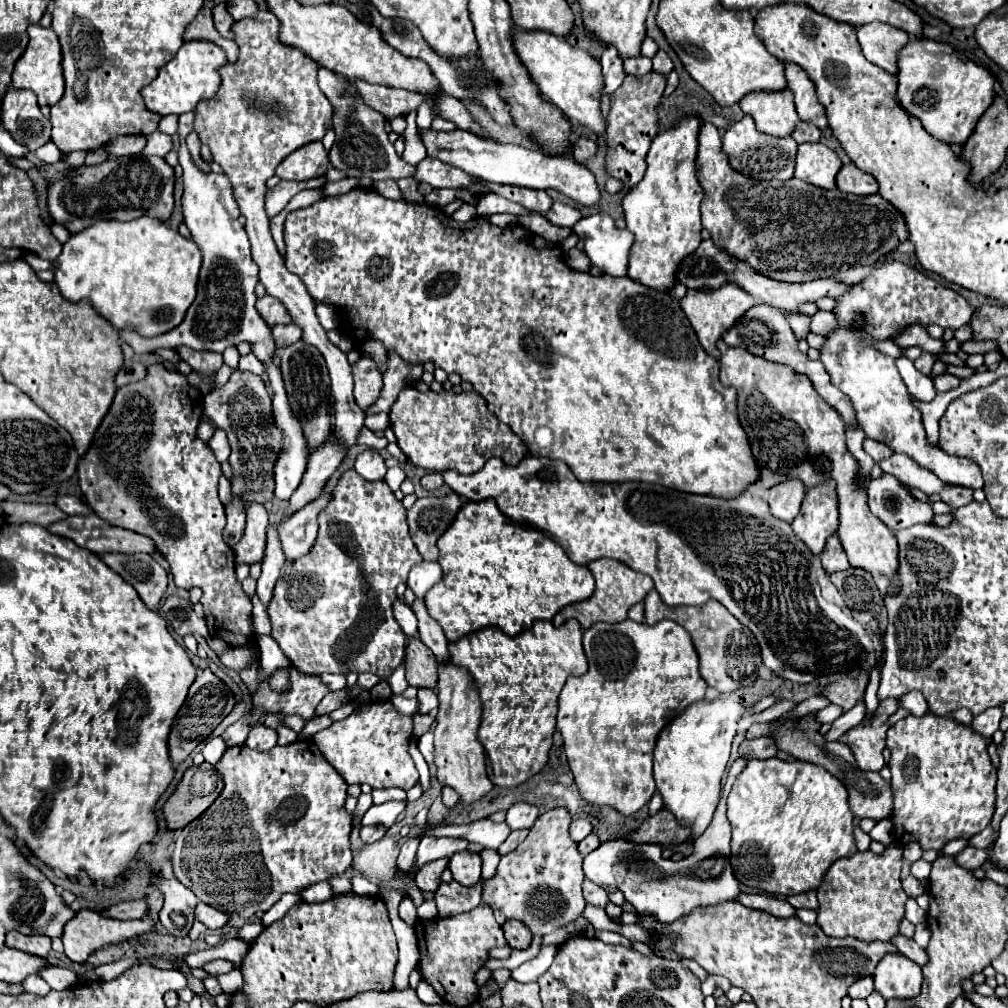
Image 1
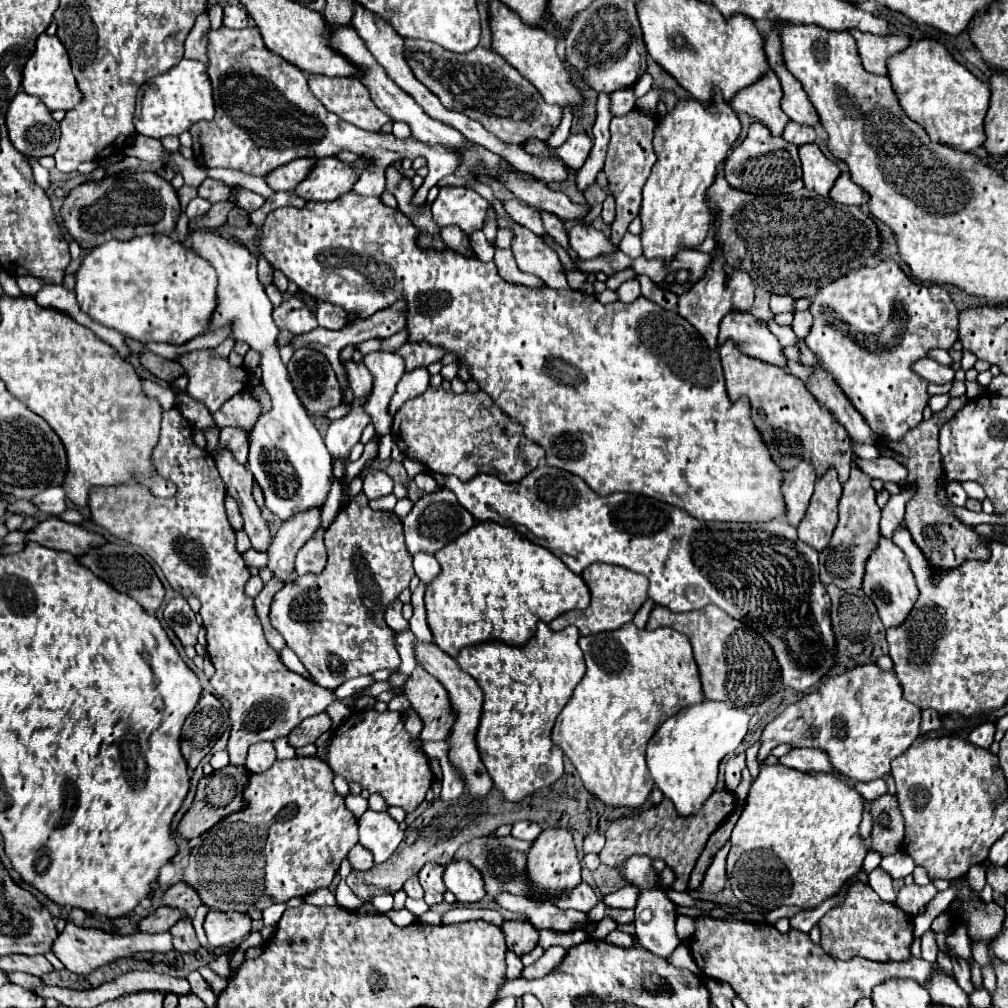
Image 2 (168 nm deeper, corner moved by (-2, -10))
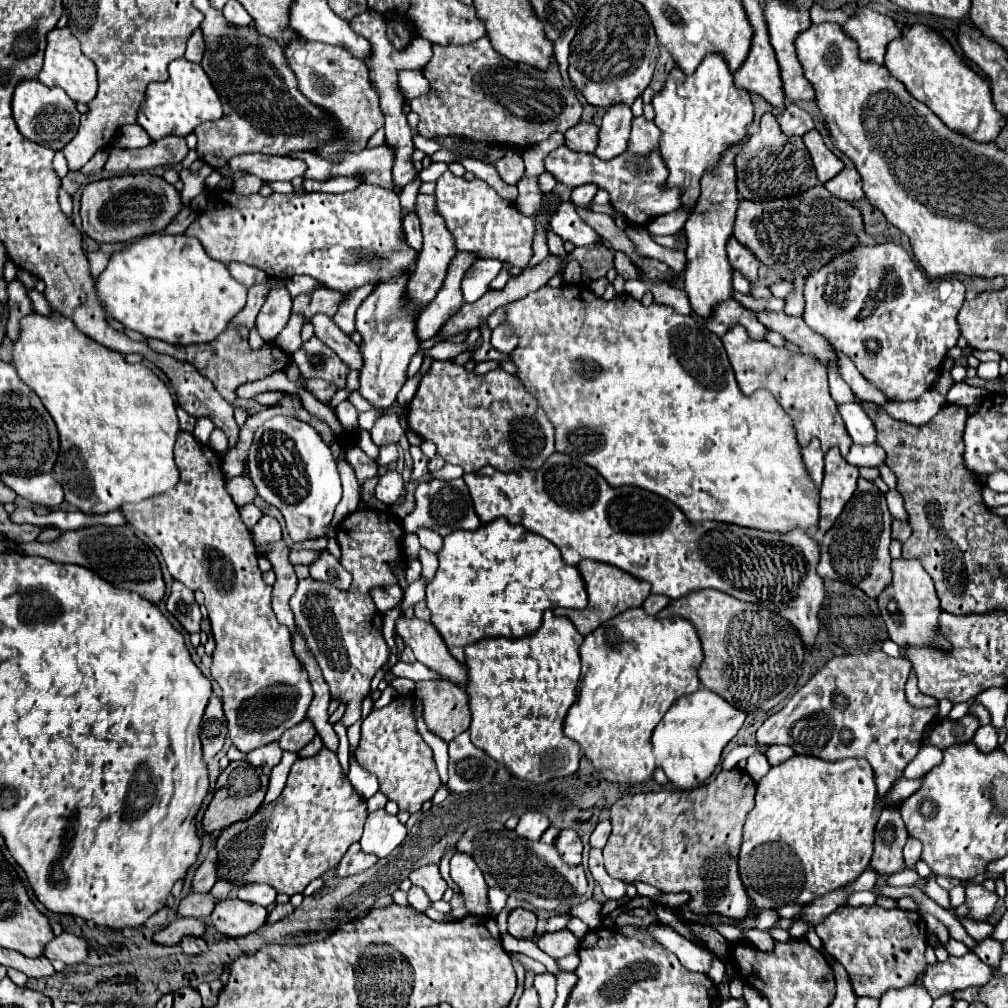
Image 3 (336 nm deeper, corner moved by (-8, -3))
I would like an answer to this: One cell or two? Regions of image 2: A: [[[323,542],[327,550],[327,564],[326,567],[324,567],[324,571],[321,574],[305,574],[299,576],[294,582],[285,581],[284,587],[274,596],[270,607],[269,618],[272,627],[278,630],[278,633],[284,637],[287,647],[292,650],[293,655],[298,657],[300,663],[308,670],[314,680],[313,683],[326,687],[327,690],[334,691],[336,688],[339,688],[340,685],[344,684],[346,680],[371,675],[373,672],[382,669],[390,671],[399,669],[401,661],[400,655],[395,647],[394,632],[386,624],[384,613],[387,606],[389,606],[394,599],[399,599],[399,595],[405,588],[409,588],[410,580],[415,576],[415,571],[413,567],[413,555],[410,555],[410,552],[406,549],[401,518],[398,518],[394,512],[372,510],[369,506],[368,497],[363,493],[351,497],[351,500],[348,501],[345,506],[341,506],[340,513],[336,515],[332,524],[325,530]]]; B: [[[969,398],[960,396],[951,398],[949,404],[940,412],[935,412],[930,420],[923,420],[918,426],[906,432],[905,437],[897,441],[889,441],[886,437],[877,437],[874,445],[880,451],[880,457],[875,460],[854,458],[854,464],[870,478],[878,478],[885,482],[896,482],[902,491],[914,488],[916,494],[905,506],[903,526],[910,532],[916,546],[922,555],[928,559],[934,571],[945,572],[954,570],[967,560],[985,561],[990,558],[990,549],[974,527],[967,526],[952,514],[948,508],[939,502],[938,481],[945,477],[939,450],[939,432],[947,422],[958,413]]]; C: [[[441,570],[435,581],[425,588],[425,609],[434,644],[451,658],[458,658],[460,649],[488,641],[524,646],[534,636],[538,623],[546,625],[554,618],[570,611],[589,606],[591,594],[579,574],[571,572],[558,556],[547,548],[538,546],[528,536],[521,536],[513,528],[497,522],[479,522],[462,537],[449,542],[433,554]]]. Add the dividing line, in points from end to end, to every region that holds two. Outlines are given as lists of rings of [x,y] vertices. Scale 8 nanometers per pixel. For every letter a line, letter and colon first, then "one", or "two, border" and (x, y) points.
A: one
B: two, border (880, 457), (892, 457), (905, 467), (906, 477), (903, 481), (897, 483)
C: one

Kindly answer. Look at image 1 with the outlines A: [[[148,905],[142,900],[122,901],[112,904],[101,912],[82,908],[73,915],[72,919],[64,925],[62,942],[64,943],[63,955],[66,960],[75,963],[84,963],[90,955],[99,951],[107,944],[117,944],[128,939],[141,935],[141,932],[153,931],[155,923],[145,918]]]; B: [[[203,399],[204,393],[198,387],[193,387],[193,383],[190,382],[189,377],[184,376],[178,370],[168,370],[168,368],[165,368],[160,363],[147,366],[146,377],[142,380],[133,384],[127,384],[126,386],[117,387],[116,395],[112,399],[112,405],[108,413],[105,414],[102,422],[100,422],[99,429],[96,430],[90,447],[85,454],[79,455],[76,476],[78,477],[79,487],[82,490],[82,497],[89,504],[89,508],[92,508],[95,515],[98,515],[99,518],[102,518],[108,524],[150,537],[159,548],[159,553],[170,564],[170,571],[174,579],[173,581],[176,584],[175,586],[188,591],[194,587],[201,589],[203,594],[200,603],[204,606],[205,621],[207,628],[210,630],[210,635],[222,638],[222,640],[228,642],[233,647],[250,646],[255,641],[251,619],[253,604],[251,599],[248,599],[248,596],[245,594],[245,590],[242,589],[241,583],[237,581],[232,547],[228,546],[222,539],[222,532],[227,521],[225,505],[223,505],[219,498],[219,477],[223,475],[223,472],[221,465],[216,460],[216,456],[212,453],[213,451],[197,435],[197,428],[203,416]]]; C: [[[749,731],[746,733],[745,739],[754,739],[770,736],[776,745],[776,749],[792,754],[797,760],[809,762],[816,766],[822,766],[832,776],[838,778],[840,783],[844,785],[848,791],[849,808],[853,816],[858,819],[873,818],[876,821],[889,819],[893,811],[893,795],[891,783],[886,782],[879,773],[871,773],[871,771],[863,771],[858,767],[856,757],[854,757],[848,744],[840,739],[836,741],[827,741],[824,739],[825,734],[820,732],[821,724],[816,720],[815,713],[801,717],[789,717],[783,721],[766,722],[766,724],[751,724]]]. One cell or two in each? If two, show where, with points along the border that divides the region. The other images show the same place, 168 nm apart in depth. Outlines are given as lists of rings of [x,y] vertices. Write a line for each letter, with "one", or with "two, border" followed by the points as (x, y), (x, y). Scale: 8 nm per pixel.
A: two, border (99, 912), (103, 915), (122, 920), (144, 917)
B: one
C: one

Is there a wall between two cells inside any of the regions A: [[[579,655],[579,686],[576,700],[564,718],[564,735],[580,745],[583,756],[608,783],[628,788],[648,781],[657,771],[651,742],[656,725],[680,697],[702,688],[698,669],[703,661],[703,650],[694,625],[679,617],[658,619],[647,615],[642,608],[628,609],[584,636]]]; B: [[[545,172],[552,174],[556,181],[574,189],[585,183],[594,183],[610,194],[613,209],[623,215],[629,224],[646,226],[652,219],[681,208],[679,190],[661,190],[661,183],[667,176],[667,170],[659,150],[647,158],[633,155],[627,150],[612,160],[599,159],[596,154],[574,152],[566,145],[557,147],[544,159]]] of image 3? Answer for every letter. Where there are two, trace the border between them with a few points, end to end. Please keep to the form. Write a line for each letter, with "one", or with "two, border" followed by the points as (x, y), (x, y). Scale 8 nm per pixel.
A: one
B: one

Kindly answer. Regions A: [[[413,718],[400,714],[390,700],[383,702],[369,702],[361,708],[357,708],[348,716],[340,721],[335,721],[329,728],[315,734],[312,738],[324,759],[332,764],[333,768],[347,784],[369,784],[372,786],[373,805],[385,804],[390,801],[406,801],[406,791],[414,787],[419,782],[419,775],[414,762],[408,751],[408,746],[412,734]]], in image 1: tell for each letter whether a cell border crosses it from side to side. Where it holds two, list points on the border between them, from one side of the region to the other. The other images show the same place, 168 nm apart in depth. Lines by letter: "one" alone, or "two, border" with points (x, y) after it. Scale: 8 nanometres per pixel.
A: two, border (373, 789), (397, 786), (406, 790)

